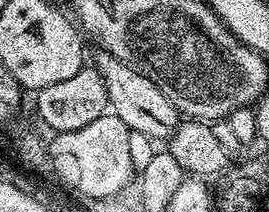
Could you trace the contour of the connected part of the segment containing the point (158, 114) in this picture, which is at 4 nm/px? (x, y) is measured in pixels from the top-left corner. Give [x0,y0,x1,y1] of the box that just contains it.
[92,49,180,141]

